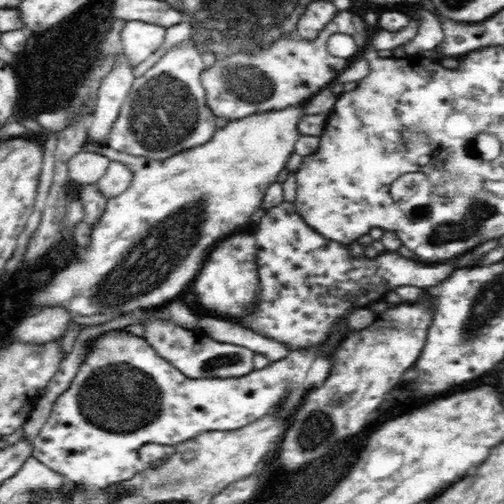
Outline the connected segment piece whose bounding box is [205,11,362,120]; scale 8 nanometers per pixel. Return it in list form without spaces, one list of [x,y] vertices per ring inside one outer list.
[[[338,11],[334,20],[322,30],[314,40],[278,39],[273,44],[256,54],[241,53],[232,58],[216,59],[211,68],[206,69],[206,92],[208,94],[209,108],[218,118],[238,120],[247,118],[250,114],[258,112],[282,111],[310,100],[317,92],[328,87],[346,67],[349,66],[347,58],[338,58],[328,52],[327,44],[331,34],[349,34],[356,43],[362,38],[352,23],[351,11]]]

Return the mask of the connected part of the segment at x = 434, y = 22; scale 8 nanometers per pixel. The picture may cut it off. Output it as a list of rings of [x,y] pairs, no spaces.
[[[419,8],[416,12],[420,16],[418,34],[414,36],[414,40],[404,44],[404,52],[406,54],[418,54],[422,50],[435,50],[436,46],[444,40],[444,34],[442,34],[438,18],[425,9]]]

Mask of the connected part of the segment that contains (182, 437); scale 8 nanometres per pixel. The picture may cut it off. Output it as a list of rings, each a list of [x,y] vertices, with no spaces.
[[[116,334],[116,336],[122,338],[122,348],[110,348],[110,346],[104,346],[104,344],[96,346],[96,348],[91,348],[91,351],[88,353],[83,363],[79,364],[72,382],[70,382],[67,388],[56,398],[50,416],[46,419],[44,426],[37,432],[37,435],[32,440],[32,454],[34,458],[40,460],[40,462],[50,468],[50,470],[62,475],[66,480],[78,482],[78,484],[83,484],[86,487],[96,486],[96,488],[106,488],[106,486],[126,484],[128,478],[133,477],[138,472],[138,470],[132,470],[132,468],[136,468],[136,466],[134,466],[134,460],[138,458],[140,448],[145,444],[154,443],[172,447],[175,444],[184,443],[185,440],[192,439],[203,432],[236,431],[237,428],[242,428],[242,426],[246,426],[256,419],[264,418],[270,411],[273,411],[274,407],[282,404],[290,394],[298,394],[298,402],[300,402],[300,398],[304,398],[306,395],[304,392],[308,392],[309,388],[314,388],[314,385],[322,385],[323,382],[326,381],[331,368],[331,356],[328,356],[326,349],[320,349],[322,345],[312,345],[307,349],[294,350],[282,360],[271,362],[262,369],[254,369],[252,372],[245,374],[246,376],[240,378],[192,379],[184,376],[184,374],[177,368],[174,368],[167,360],[158,356],[158,353],[154,352],[154,348],[152,348],[142,337],[128,336],[128,334]]]

